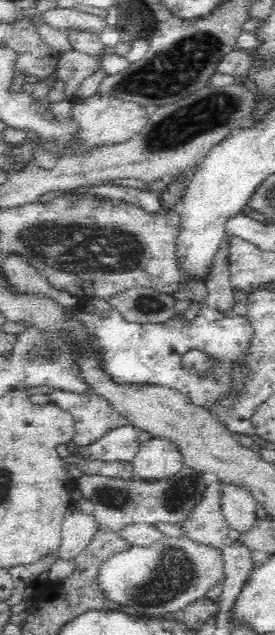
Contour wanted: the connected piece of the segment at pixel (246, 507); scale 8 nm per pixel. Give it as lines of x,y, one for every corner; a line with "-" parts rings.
219,482
221,485
220,505
229,528
237,531
249,531
256,525
255,501
251,493
242,486
231,482

